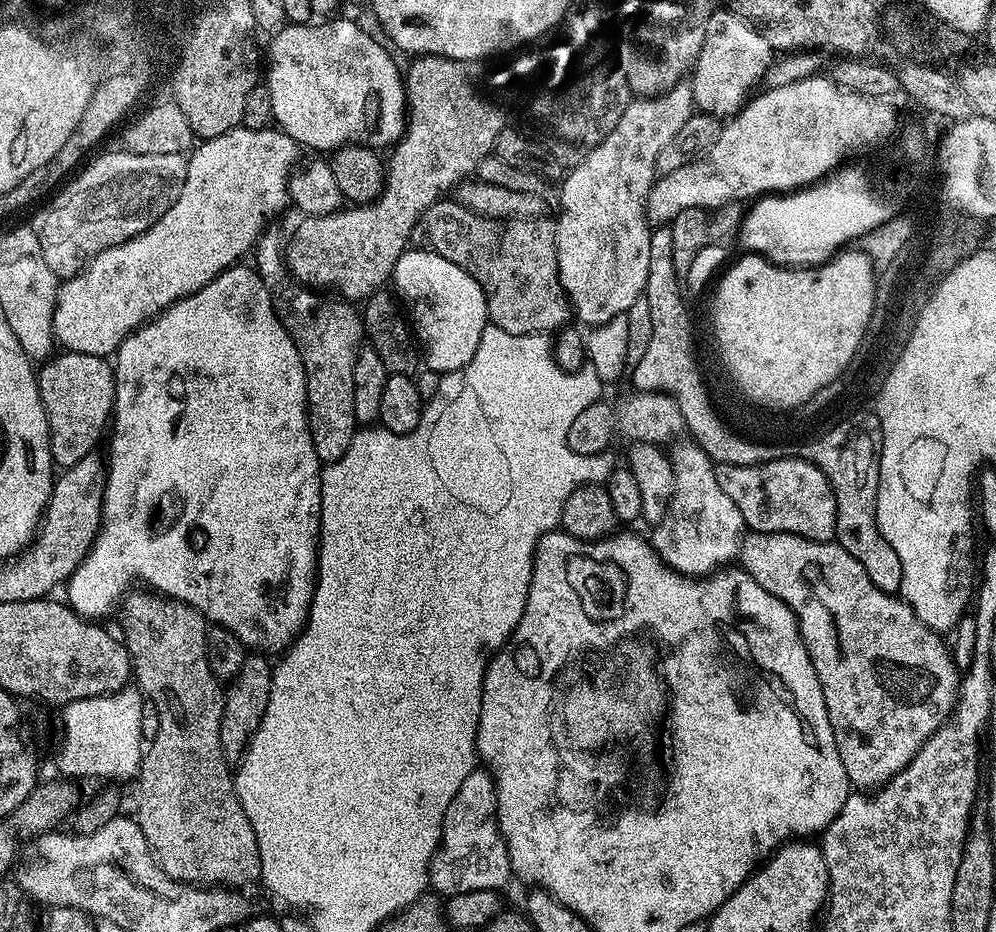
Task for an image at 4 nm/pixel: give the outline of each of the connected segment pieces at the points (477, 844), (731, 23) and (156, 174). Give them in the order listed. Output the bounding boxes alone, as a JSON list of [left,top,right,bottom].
[[428,770,513,898],[690,10,774,118],[30,150,188,278]]

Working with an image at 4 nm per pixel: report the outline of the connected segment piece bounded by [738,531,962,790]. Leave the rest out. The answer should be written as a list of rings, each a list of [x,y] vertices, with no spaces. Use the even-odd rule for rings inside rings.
[[[749,531],[740,542],[738,564],[750,574],[750,578],[754,578],[754,582],[758,582],[758,586],[762,586],[762,590],[766,590],[770,594],[774,594],[774,598],[786,602],[786,606],[790,606],[790,610],[796,615],[802,642],[810,654],[810,662],[814,666],[814,670],[818,674],[818,682],[822,686],[830,726],[834,730],[834,742],[838,746],[842,766],[846,766],[849,785],[856,790],[875,790],[884,787],[915,758],[920,747],[944,725],[944,721],[948,719],[948,715],[952,713],[952,708],[956,705],[962,672],[953,660],[953,653],[950,651],[949,645],[947,643],[944,645],[945,637],[941,633],[935,632],[933,628],[927,628],[907,600],[891,592],[878,590],[878,586],[874,586],[874,582],[870,582],[870,574],[866,574],[866,570],[862,570],[858,558],[850,558],[850,554],[846,554],[846,550],[841,544],[832,540],[807,540],[798,534],[786,534],[785,532]]]

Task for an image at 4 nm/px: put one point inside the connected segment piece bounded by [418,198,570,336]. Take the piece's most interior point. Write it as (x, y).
(515, 261)

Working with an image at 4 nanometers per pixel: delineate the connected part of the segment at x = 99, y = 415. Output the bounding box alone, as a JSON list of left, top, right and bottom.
[38,350,116,470]

